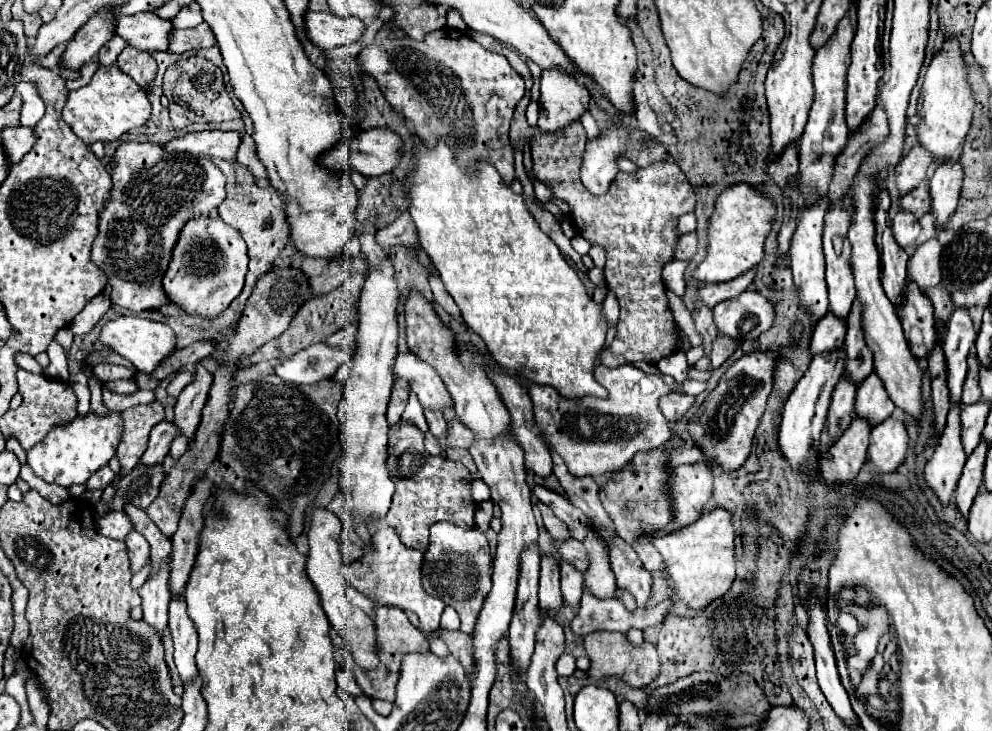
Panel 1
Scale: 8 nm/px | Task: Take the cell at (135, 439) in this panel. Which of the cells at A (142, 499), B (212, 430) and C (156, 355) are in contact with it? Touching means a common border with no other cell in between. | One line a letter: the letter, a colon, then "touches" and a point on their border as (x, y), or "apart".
A: touches (132, 469)
B: apart
C: apart

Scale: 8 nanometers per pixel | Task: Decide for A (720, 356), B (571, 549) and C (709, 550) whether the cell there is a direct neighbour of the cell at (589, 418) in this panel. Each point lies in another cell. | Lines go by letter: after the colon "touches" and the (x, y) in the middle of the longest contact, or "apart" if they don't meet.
A: apart
B: apart
C: apart

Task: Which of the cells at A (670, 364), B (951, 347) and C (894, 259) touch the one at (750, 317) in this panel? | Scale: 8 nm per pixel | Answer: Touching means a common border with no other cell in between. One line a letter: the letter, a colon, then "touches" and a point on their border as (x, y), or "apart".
A: apart
B: apart
C: apart

